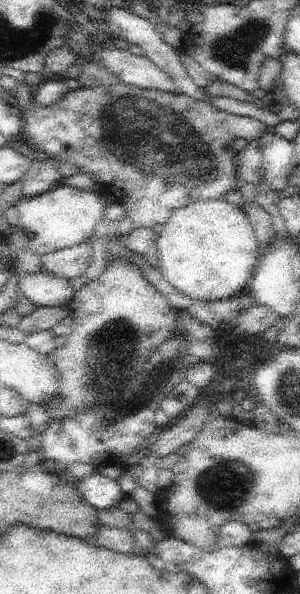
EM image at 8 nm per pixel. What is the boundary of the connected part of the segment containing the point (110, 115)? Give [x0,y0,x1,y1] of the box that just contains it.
[22,83,262,229]

